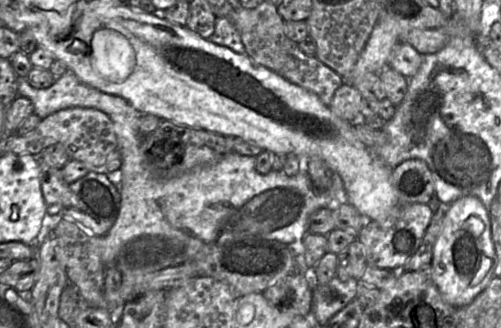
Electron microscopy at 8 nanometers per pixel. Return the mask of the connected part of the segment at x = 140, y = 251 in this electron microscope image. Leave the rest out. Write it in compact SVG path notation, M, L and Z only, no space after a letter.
M70 68L66 69L60 79L45 89L35 88L29 84L27 78L18 77L17 89L18 96L32 101L34 113L41 119L62 109L84 107L98 109L113 121L117 136L117 150L121 153L122 164L119 172L107 175L113 176L113 183L121 194L121 203L116 222L103 236L102 261L106 267L118 268L122 274L122 283L126 285L137 285L149 274L193 260L203 245L223 245L247 239L264 239L287 245L298 245L309 233L309 218L315 211L323 208L333 210L341 204L348 203L343 181L337 173L331 173L332 179L328 188L318 189L312 183L308 173L299 172L295 176L287 176L283 171L271 170L267 174L260 174L255 168L254 156L240 155L235 152L228 153L213 165L198 167L168 177L156 176L151 171L144 153L145 136L142 136L139 130L142 113L126 99L83 83Z

